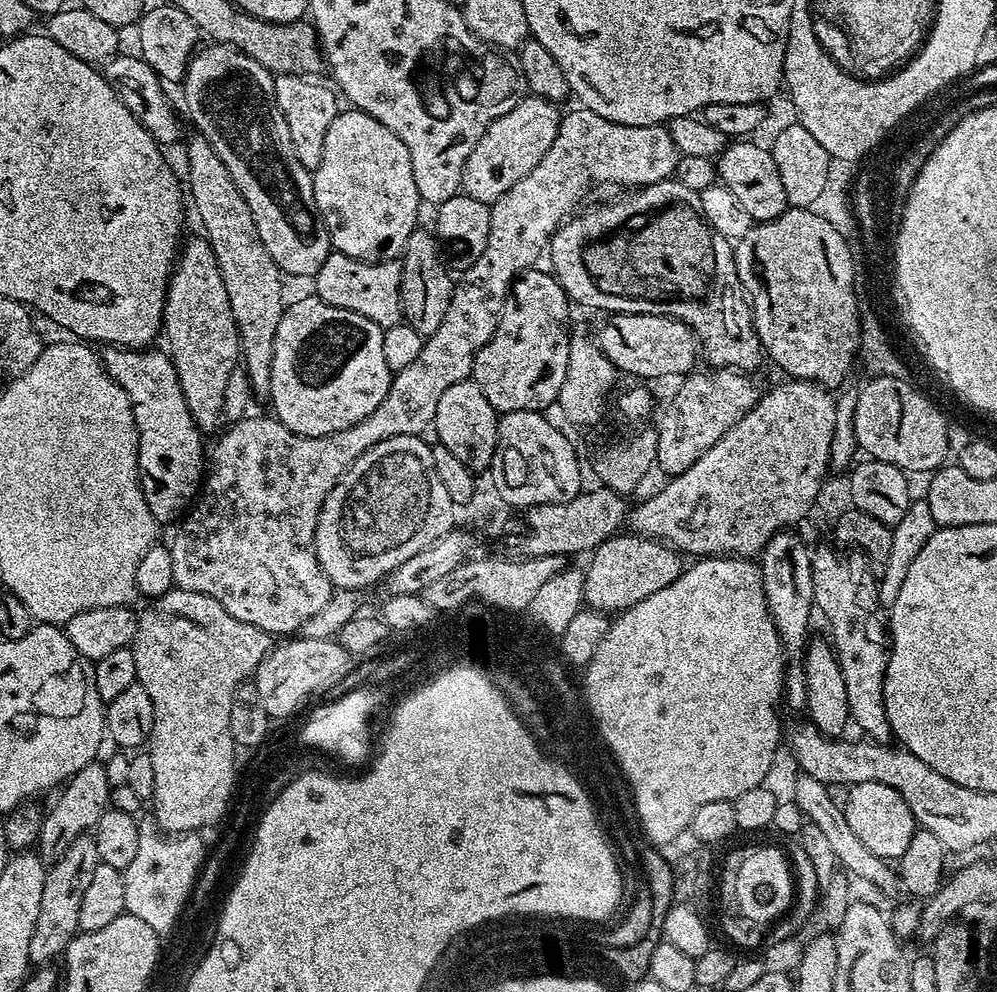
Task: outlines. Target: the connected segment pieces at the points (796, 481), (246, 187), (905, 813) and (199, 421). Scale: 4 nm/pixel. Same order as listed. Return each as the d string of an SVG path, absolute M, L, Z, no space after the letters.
M788 378L785 381L785 384L780 384L777 388L770 389L769 392L767 389L761 395L760 401L737 424L730 426L730 430L726 430L726 434L722 434L722 438L718 438L718 442L714 442L714 446L710 446L710 450L706 450L706 454L702 454L702 458L698 458L698 462L694 462L694 466L690 466L690 470L686 470L681 476L671 477L665 488L660 488L653 496L646 497L637 508L635 505L630 512L631 531L638 536L648 536L651 540L659 540L660 543L676 549L681 554L689 552L692 558L711 558L714 556L752 558L764 549L766 542L770 542L770 538L774 538L776 532L799 525L809 515L811 508L815 506L815 499L825 487L823 486L824 475L830 472L830 444L834 435L836 402L829 389L813 384L810 380Z
M212 42L209 45L209 48L201 47L188 61L182 81L184 104L196 123L195 131L207 136L218 158L226 162L226 170L230 170L234 186L238 186L242 198L246 198L246 206L250 206L250 214L254 214L258 238L262 238L262 246L270 250L270 258L274 258L281 273L288 278L315 277L316 272L322 270L322 262L326 262L328 253L333 251L332 239L316 209L312 173L306 171L302 162L298 162L294 142L290 142L290 126L286 126L284 112L278 110L276 105L273 73L231 44Z
M882 782L854 784L847 789L847 792L848 801L843 801L842 804L845 818L850 824L850 828L854 830L854 834L862 840L863 846L887 862L899 861L900 856L906 854L906 846L910 846L910 838L914 838L914 834L918 830L914 814L910 814L910 806L906 806L902 794L898 794L898 790L894 790Z
M203 238L187 244L188 241L179 249L172 277L168 279L162 336L168 339L166 351L174 362L178 386L182 386L186 406L190 406L190 414L201 433L208 434L212 431L215 433L222 424L222 398L226 394L226 381L241 359L240 335L214 250Z

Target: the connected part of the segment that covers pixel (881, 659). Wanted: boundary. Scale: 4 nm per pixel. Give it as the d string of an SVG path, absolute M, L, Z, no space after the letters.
M817 543L812 552L814 604L819 611L820 608L824 611L828 619L827 635L838 666L842 666L842 678L846 682L848 714L851 723L857 724L867 739L887 745L893 739L893 734L884 705L884 675L890 651L886 608L880 603L877 585L867 584L863 574L855 572L831 543L822 543Z

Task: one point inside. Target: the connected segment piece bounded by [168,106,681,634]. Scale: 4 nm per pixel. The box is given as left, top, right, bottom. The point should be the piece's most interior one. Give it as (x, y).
(249, 539)

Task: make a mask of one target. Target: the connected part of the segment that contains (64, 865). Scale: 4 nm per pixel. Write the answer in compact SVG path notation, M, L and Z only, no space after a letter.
M85 834L74 838L70 846L57 860L51 861L46 882L42 886L42 903L38 909L38 922L34 934L30 934L30 961L36 966L48 966L52 959L59 957L68 944L80 932L78 909L82 906L82 897L92 879L94 870L100 865L100 855L95 835Z

